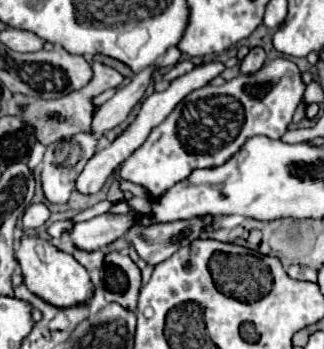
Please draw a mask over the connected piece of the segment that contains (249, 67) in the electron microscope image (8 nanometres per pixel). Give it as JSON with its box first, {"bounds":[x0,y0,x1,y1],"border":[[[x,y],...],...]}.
{"bounds":[240,47,266,75],"border":[[[254,47],[254,49],[250,49],[250,53],[242,59],[240,71],[242,71],[244,75],[254,73],[254,71],[258,71],[258,69],[264,65],[264,61],[266,61],[266,53],[264,53],[264,49],[262,49],[262,47]]]}

